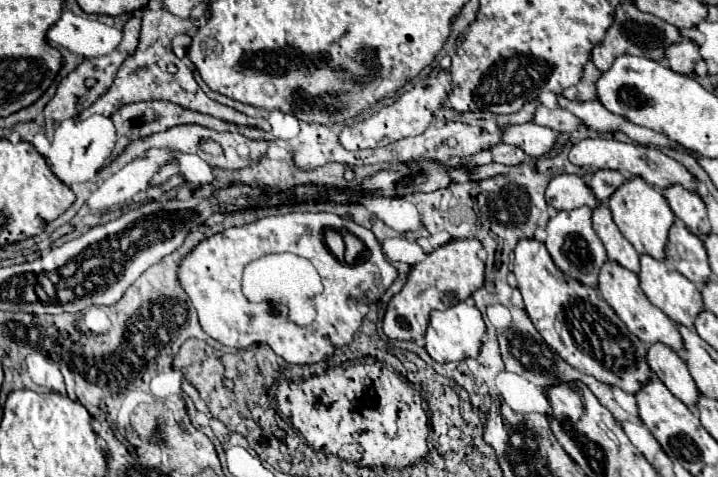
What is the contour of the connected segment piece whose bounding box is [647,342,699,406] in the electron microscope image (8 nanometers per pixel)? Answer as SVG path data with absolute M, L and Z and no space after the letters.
M651 344L647 350L647 364L653 374L663 380L663 384L687 406L695 406L699 390L691 380L687 364L679 358L679 354L665 344Z

